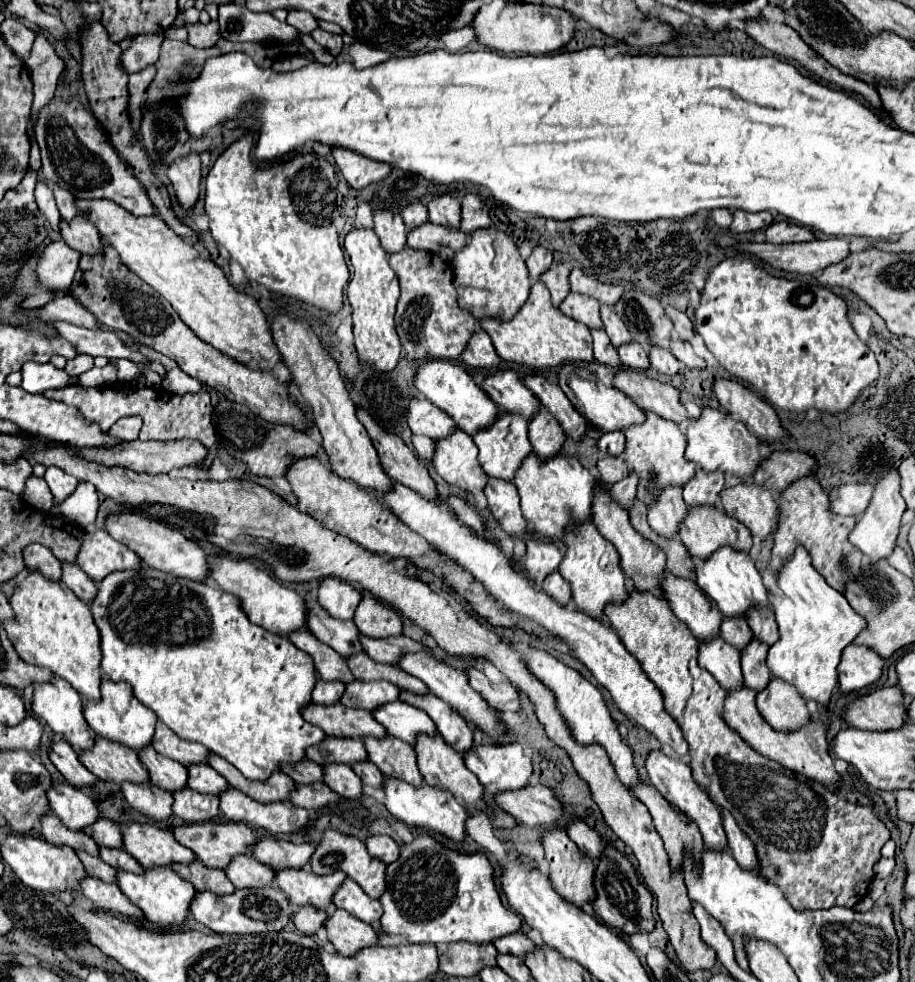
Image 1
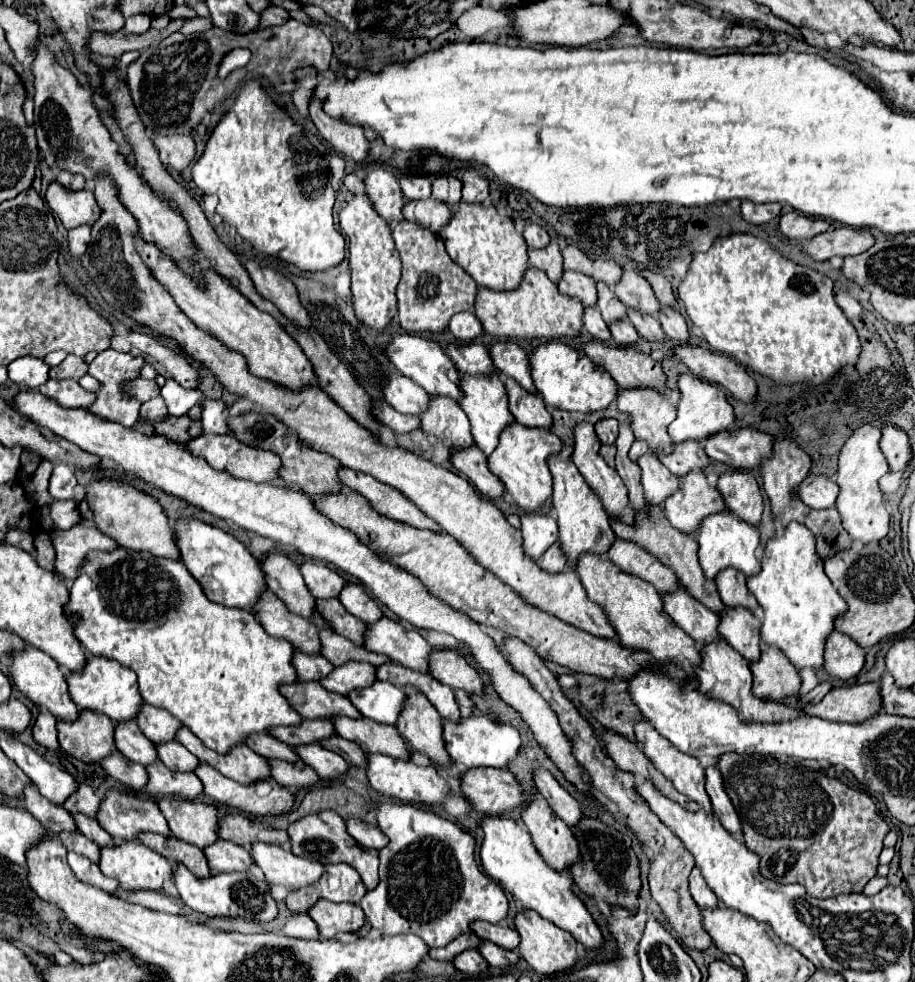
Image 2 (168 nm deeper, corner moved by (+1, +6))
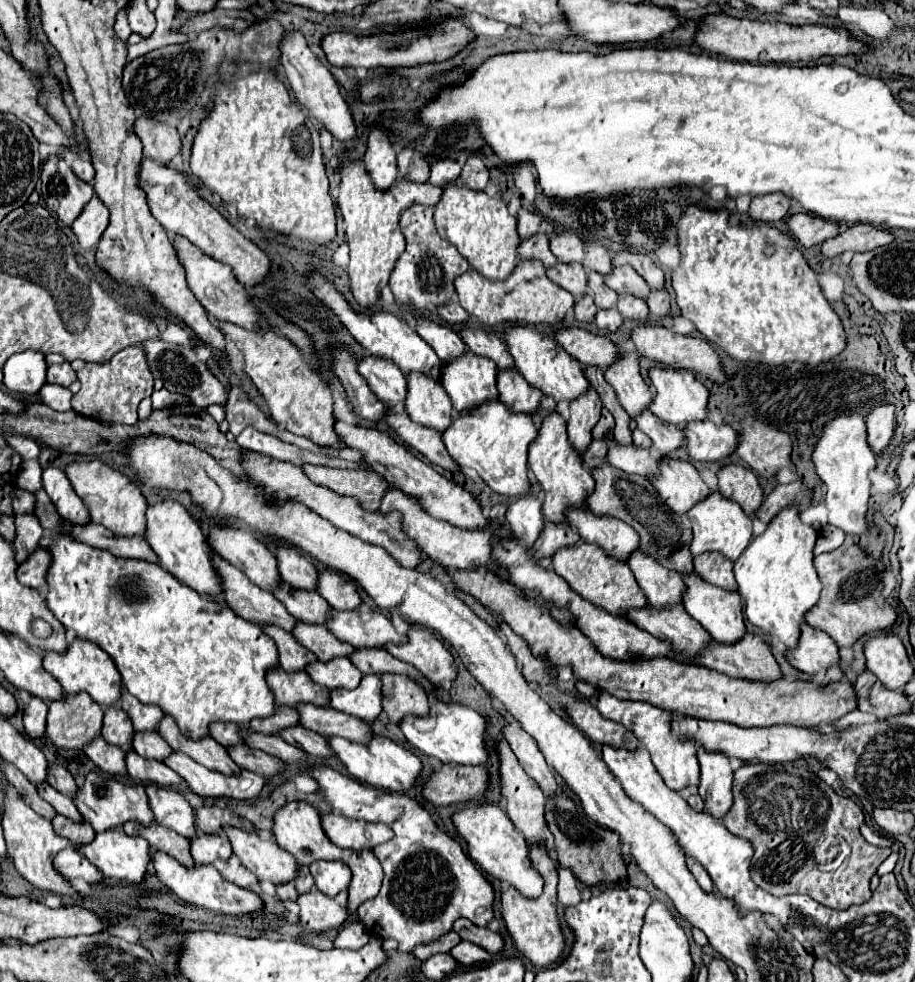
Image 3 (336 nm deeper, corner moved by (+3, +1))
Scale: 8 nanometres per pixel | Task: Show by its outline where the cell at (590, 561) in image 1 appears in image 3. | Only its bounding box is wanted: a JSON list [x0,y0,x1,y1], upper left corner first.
[529,413,595,525]

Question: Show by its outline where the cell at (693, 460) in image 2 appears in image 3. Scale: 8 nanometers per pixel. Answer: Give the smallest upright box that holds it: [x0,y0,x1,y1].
[635,411,687,459]

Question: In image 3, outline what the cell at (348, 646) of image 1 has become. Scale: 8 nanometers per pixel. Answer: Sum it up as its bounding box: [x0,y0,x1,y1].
[209,527,281,591]

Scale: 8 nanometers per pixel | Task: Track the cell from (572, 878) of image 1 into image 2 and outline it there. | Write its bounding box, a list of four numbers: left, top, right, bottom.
[521,792,581,872]

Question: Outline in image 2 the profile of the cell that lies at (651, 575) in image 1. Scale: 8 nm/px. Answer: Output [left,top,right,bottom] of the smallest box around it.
[573,422,635,524]

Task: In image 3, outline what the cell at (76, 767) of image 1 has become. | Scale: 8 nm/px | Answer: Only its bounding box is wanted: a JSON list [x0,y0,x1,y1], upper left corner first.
[23,697,47,739]

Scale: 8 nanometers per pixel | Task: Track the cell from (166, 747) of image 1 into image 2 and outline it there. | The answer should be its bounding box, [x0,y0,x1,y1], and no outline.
[135,704,181,744]

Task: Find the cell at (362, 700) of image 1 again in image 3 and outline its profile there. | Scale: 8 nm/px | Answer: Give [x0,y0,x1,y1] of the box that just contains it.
[305,657,363,689]

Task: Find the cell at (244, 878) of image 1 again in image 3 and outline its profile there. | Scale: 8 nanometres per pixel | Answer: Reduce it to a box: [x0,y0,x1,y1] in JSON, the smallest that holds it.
[191,833,233,865]

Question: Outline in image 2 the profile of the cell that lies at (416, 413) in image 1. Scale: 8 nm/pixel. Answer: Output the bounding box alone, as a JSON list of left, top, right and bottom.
[383,372,429,416]

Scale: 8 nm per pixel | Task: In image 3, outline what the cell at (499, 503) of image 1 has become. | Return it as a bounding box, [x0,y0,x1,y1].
[385,409,459,473]

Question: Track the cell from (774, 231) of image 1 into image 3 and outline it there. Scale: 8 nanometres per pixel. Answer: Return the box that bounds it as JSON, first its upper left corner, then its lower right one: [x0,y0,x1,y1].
[787,213,839,247]

